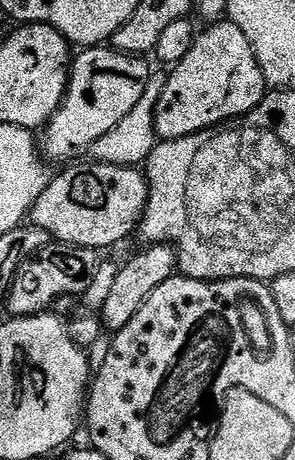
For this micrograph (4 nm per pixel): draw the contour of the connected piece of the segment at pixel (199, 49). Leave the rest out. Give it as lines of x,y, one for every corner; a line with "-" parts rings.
230,19
209,24
197,32
196,42
190,47
190,51
186,51
186,59
179,61
167,74
164,90
156,104
157,138
160,141
182,139
186,135
194,135
198,131
206,131
233,121
258,107
265,92
266,82
262,67
254,55
254,47
250,47
250,39
246,39
246,35
242,35
242,31

